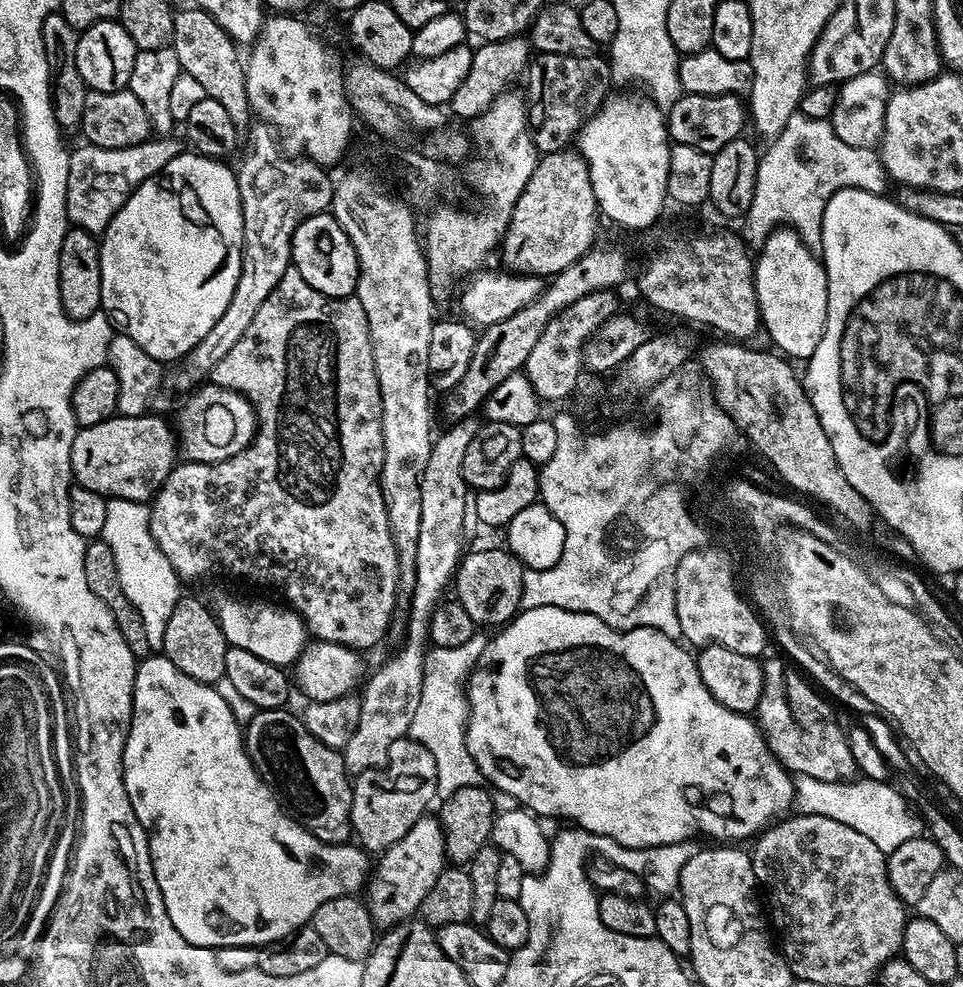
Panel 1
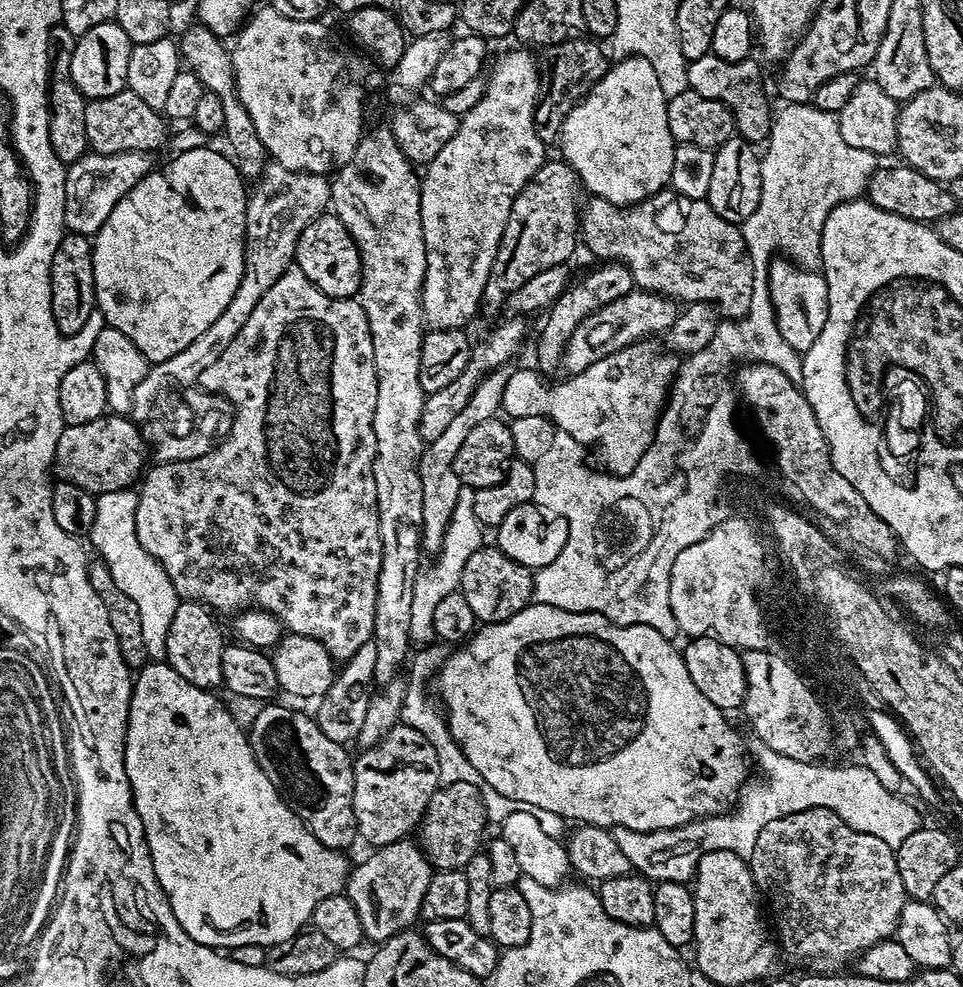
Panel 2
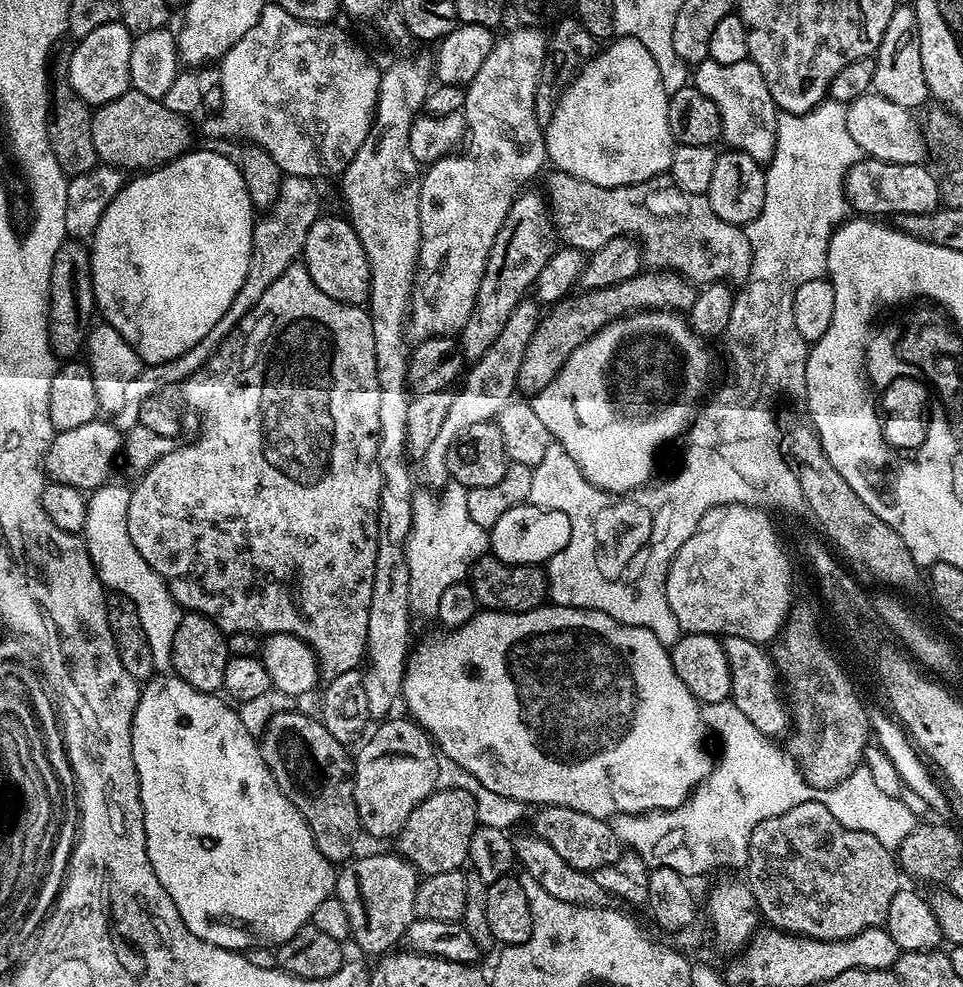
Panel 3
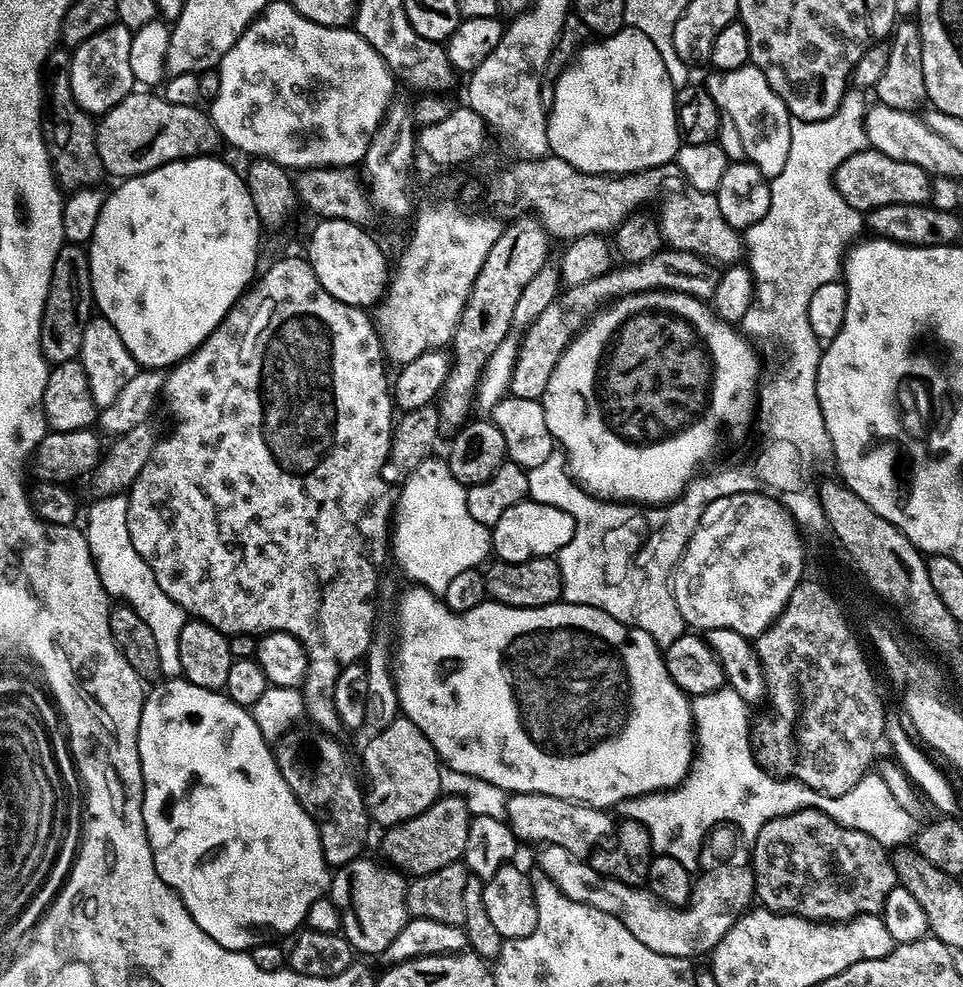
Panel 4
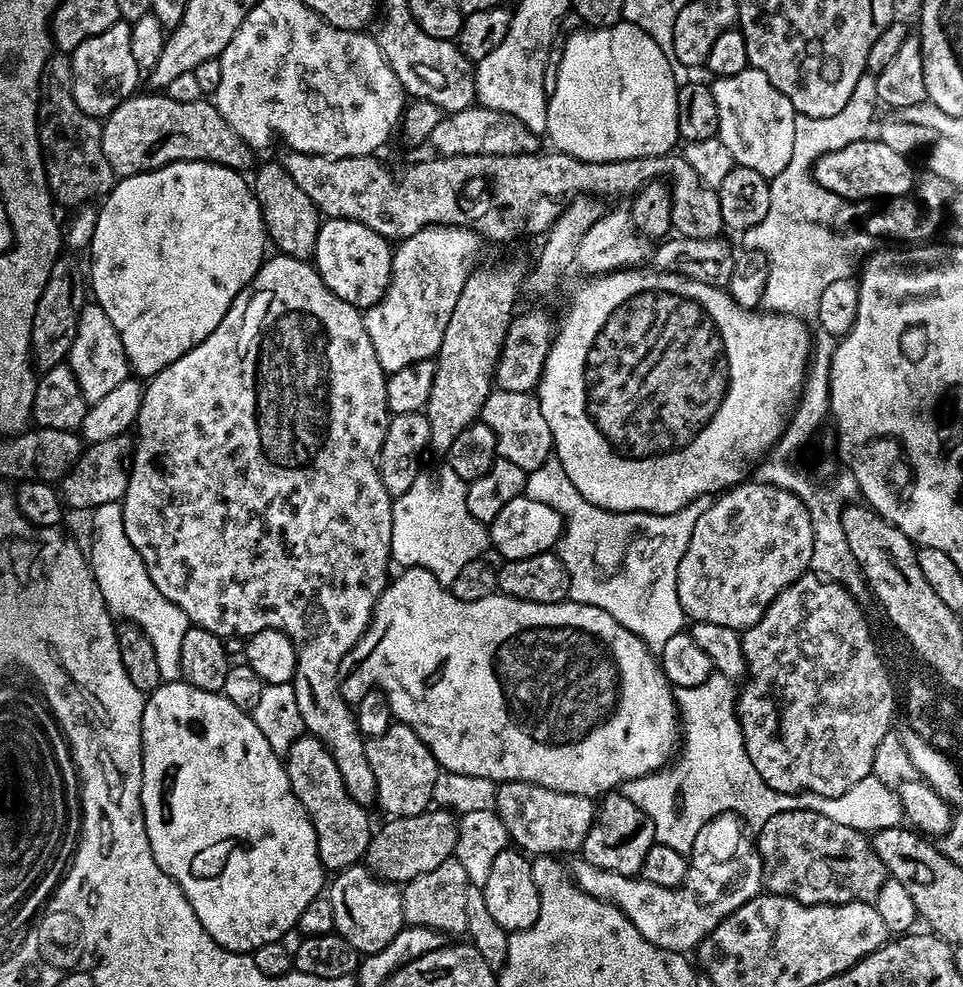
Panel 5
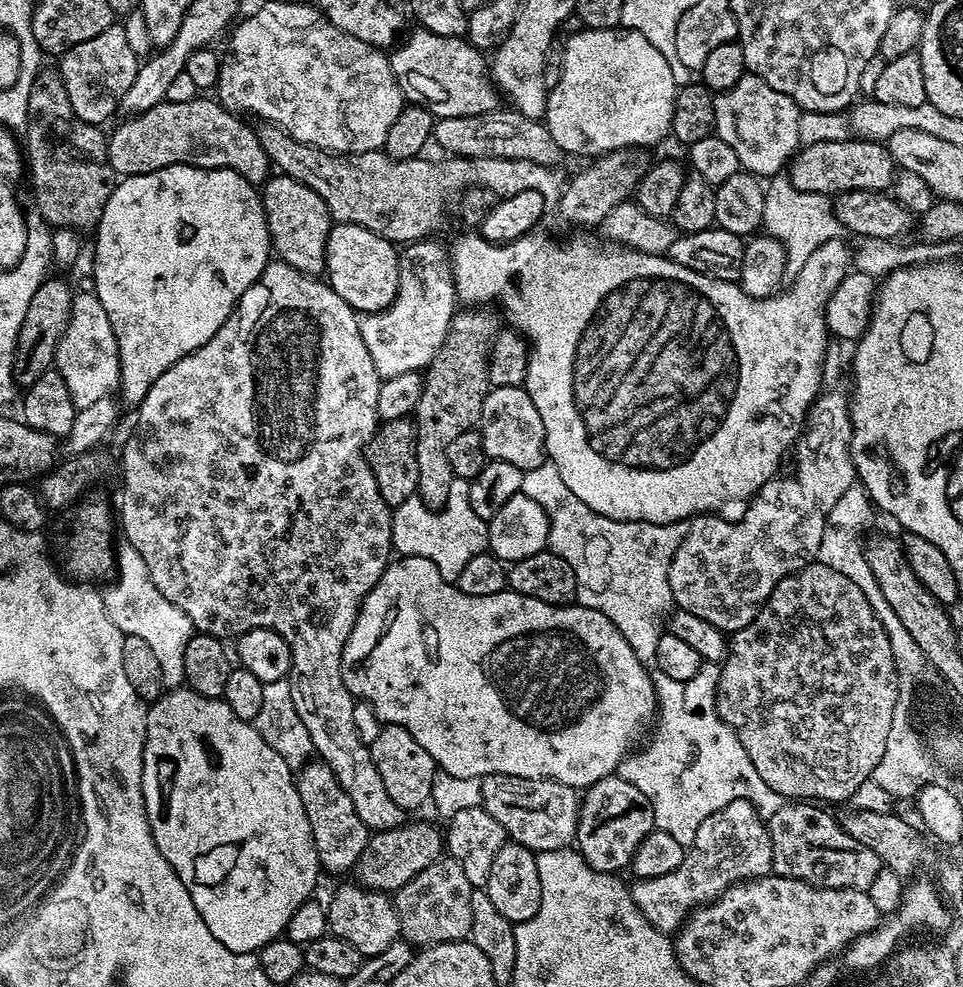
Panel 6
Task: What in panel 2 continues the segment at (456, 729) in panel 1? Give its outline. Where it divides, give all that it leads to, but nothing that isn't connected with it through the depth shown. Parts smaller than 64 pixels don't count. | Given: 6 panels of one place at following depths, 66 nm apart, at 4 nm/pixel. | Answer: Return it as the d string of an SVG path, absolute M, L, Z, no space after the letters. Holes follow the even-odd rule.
M433 642L427 647L421 647L411 657L410 668L412 664L412 673L406 676L404 705L400 711L400 719L406 726L414 726L414 730L418 730L418 734L424 735L429 740L430 746L434 746L434 754L438 754L438 774L440 775L441 785L466 782L469 786L478 786L483 789L486 781L478 770L474 770L470 758L466 758L462 754L461 748L454 742L446 723L445 713L435 703L432 705L428 701L427 694L424 693L424 682L426 680L431 681L435 677L436 673L440 671L440 667L449 659L449 656L449 649L443 643Z

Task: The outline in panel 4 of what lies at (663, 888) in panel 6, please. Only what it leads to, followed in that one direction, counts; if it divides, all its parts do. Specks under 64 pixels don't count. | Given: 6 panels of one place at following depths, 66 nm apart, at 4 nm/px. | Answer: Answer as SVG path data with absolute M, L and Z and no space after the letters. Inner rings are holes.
M735 835L711 837L707 845L707 855L716 860L728 859L725 864L712 864L699 873L692 885L692 897L686 906L673 906L657 898L647 887L633 886L618 882L614 878L602 875L594 870L587 859L572 856L562 846L545 844L536 856L539 871L544 872L574 902L582 902L586 906L594 906L594 910L602 910L614 918L618 918L642 942L642 946L650 946L654 954L666 954L674 958L692 960L696 956L707 957L718 946L718 942L730 930L733 918L741 915L745 907L744 900L752 900L756 883L751 863L736 856Z

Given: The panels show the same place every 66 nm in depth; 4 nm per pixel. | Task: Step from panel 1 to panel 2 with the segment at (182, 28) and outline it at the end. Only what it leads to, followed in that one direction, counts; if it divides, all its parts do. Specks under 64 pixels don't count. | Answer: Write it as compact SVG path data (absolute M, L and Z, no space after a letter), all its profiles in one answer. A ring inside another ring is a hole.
M199 22L193 24L193 28L186 29L181 36L178 36L178 47L183 63L195 72L196 77L202 82L204 91L216 94L222 100L225 114L222 136L228 139L228 144L232 147L230 159L245 181L255 181L263 175L270 157L262 146L262 138L258 138L258 130L254 130L254 122L250 122L250 114L246 114L246 106L242 106L236 93L236 75L232 69L232 53L221 37L215 36Z

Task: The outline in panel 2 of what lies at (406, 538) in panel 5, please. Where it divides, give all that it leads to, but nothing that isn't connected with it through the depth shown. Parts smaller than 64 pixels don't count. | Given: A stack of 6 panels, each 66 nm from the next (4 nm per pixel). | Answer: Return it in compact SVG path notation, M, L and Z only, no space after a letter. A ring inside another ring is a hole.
M462 486L458 498L458 505L452 515L450 526L443 538L438 555L429 567L423 567L418 578L415 579L413 605L410 606L410 636L413 647L427 647L436 640L434 630L435 607L446 598L447 594L457 591L460 587L462 569L466 566L466 561L473 553L483 547L484 534L483 525L480 525L473 512L474 490L470 487Z

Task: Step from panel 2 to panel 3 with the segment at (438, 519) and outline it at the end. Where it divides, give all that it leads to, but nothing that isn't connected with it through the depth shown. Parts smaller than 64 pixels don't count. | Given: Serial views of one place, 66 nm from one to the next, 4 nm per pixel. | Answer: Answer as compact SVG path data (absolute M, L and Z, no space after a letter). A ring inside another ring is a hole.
M525 298L514 306L510 318L506 318L506 326L498 338L494 338L494 346L486 350L486 354L471 365L472 369L465 371L462 376L464 385L452 397L452 405L442 422L442 427L430 442L430 450L422 458L424 472L433 489L440 490L449 483L450 477L447 468L447 457L466 434L470 426L488 421L495 421L501 410L511 404L517 395L518 370L522 370L522 358L526 358L526 346L530 346L530 338L534 338L534 330L542 319L542 308L535 299Z

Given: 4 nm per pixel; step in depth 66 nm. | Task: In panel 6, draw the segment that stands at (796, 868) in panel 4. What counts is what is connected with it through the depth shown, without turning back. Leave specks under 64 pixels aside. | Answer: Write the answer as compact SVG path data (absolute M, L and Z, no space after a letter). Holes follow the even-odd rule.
M786 802L775 814L767 817L768 837L772 847L772 872L777 876L813 884L816 888L857 888L860 892L867 892L870 882L874 882L882 867L878 854L862 846L858 838L850 838L850 834L842 830L839 819L820 808L823 807L812 802Z

